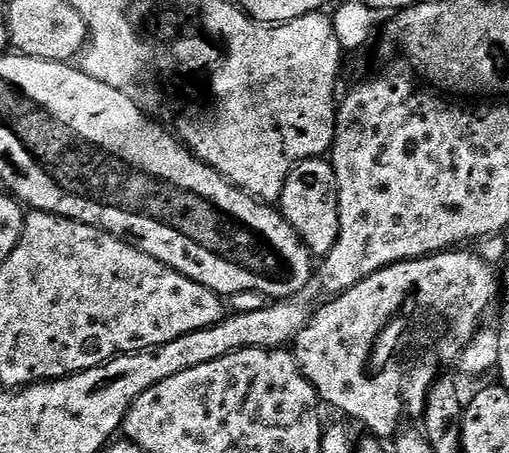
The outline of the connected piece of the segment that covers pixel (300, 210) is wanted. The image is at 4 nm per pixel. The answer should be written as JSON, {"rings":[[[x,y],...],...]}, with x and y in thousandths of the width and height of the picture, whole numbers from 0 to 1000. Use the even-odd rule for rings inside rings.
{"rings":[[[635,347],[609,349],[603,358],[582,364],[562,397],[546,455],[560,486],[582,506],[589,528],[615,563],[642,565],[652,554],[668,525],[668,408],[660,404],[660,375],[650,355]]]}

